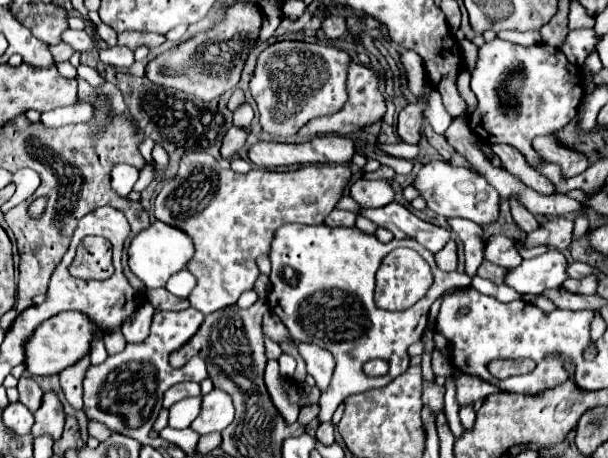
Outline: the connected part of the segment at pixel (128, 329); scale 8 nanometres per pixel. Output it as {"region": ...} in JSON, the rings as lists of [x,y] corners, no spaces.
{"region":[[[145,301],[137,309],[137,313],[133,313],[133,317],[129,321],[125,321],[121,331],[123,331],[123,337],[125,337],[127,343],[141,343],[141,341],[145,341],[145,337],[149,335],[153,313],[155,313],[153,305],[149,301]]]}

